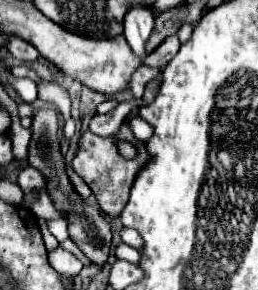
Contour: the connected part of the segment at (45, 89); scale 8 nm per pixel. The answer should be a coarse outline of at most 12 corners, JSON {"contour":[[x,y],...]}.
{"contour":[[40,81],[38,97],[58,105],[64,121],[71,117],[71,100],[60,85]]}

